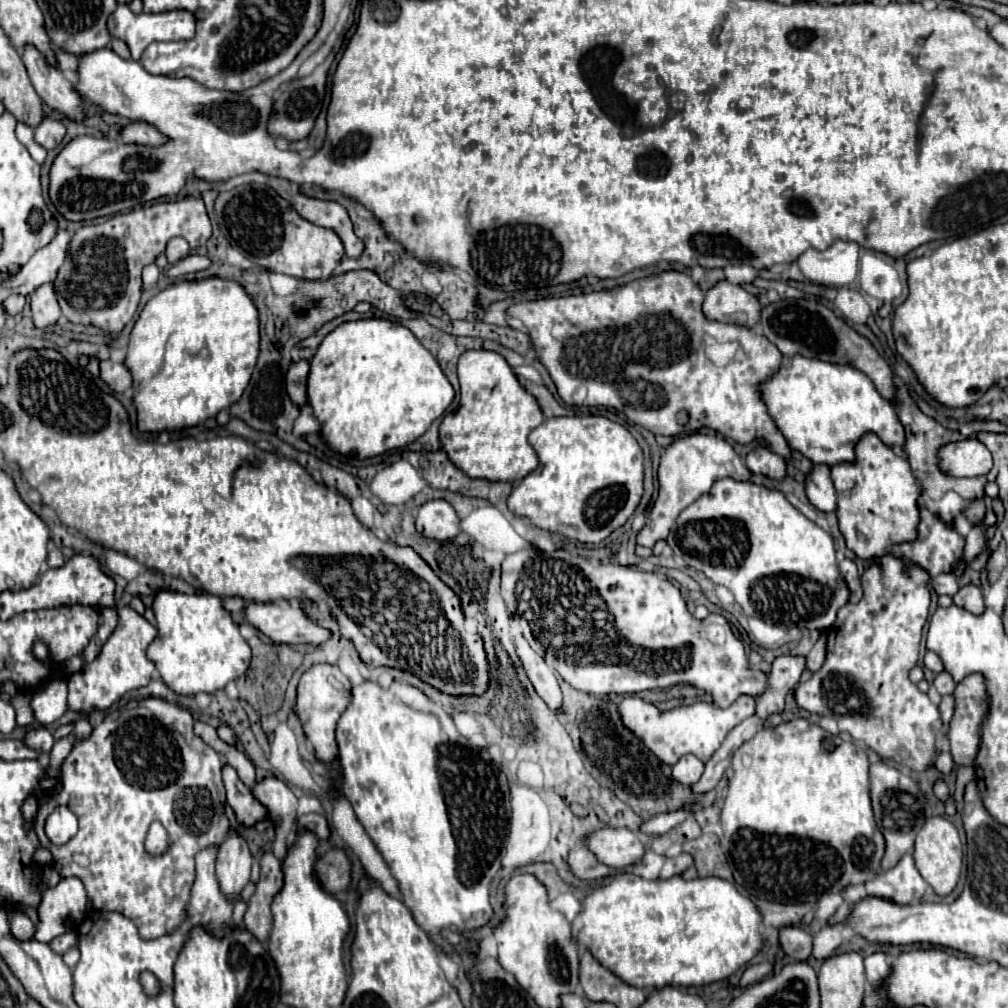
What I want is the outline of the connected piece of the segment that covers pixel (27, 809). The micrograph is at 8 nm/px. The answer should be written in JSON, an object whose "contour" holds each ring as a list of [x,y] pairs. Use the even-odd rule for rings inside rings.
{"contour":[[[37,796],[29,798],[29,802],[25,802],[25,806],[22,806],[21,811],[25,818],[25,826],[29,828],[35,818],[35,810],[37,810]]]}

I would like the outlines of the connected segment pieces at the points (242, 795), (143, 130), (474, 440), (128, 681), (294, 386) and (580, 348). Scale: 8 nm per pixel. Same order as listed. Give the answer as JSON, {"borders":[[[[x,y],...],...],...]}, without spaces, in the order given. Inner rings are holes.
{"borders":[[[[229,764],[223,766],[223,782],[227,790],[227,804],[233,808],[235,818],[241,826],[249,828],[267,818],[267,808],[253,796],[253,792],[241,782]]],[[[145,122],[125,126],[121,132],[121,138],[125,144],[141,144],[141,146],[163,146],[169,142],[165,134],[161,134],[155,126]]],[[[467,350],[465,354],[461,354],[457,362],[457,378],[461,386],[459,410],[453,416],[445,416],[439,426],[439,440],[449,460],[471,478],[505,482],[525,478],[529,472],[537,468],[537,454],[527,442],[529,432],[543,422],[543,414],[537,400],[519,386],[505,358],[501,358],[501,354],[493,354],[487,350]]],[[[129,606],[117,608],[117,616],[119,616],[119,624],[117,624],[115,632],[109,636],[109,640],[105,642],[101,654],[91,664],[87,664],[87,668],[83,672],[73,674],[69,678],[67,706],[73,712],[85,714],[85,712],[93,712],[93,710],[107,710],[125,692],[147,686],[155,672],[155,666],[153,666],[153,662],[147,660],[145,650],[157,636],[157,630]]],[[[299,360],[299,362],[289,366],[287,376],[285,376],[287,394],[289,394],[291,402],[297,404],[297,406],[307,404],[307,394],[305,394],[305,378],[307,378],[307,374],[309,374],[309,362]]],[[[671,270],[637,278],[611,290],[605,288],[579,296],[541,298],[511,304],[507,308],[507,318],[523,322],[539,362],[549,370],[551,380],[555,382],[557,392],[565,404],[615,408],[623,412],[631,422],[663,436],[691,434],[701,428],[709,428],[739,444],[763,440],[775,454],[789,458],[791,450],[783,434],[767,414],[767,408],[757,392],[757,384],[767,380],[779,368],[783,358],[781,352],[765,336],[755,334],[745,326],[705,320],[701,304],[703,290],[691,280],[691,276]],[[705,334],[713,336],[719,342],[739,342],[739,350],[729,364],[715,366],[705,356]]]]}

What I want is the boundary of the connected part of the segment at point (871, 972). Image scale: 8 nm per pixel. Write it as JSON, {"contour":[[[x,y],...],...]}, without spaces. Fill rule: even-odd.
{"contour":[[[871,954],[865,958],[865,974],[867,974],[867,982],[873,986],[879,986],[881,980],[889,974],[891,964],[889,964],[889,956],[887,954]]]}

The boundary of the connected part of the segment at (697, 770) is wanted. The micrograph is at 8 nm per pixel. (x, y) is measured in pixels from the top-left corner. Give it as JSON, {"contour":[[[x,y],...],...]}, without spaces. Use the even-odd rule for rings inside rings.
{"contour":[[[687,754],[673,766],[673,778],[683,786],[691,786],[701,778],[703,770],[705,770],[705,764],[697,756]]]}

